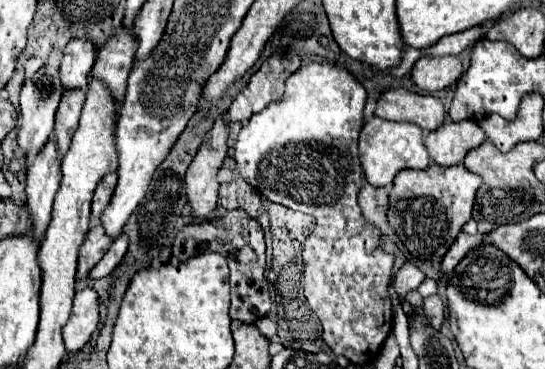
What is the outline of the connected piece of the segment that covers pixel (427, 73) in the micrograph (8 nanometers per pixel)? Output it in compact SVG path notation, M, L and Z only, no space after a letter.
M423 56L413 64L411 80L423 92L439 92L453 86L463 72L463 66L457 56L441 56L429 58Z

